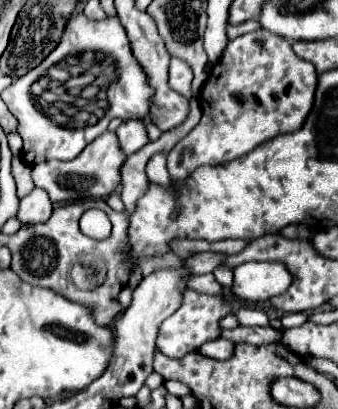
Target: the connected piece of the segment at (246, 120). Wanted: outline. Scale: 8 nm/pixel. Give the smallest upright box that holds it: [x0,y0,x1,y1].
[167,30,317,180]

